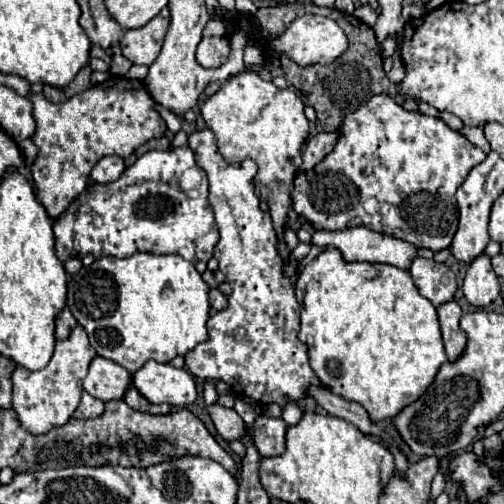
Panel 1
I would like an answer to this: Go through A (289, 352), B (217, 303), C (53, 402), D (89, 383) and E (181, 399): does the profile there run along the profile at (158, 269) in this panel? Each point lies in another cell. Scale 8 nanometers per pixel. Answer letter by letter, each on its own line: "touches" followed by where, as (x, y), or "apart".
A: touches (201, 341)
B: touches (208, 298)
C: touches (88, 338)
D: touches (115, 362)
E: touches (147, 361)

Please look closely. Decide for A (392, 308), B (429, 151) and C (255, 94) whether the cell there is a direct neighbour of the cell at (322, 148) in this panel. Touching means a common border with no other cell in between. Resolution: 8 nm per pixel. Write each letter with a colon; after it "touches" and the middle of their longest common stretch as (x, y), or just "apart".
A: apart
B: touches (322, 158)
C: touches (301, 156)

